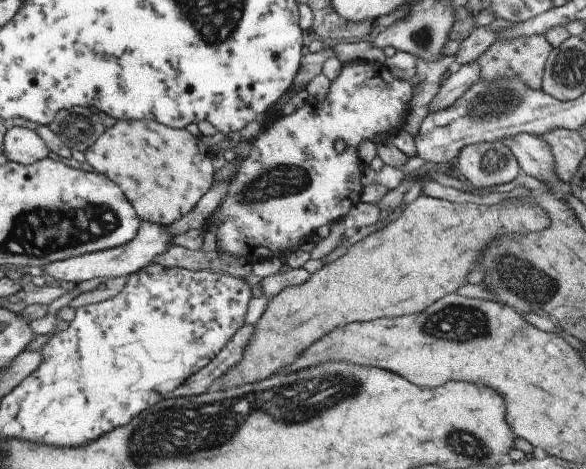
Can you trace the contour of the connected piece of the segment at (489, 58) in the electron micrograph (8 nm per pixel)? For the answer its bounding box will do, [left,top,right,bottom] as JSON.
[478,35,552,89]

